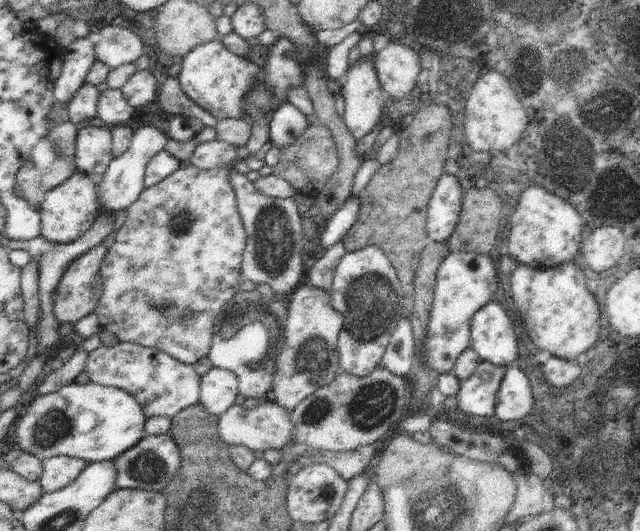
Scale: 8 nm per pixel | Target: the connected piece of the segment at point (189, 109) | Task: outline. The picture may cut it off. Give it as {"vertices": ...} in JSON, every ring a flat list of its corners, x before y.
{"vertices":[[167,77,157,90,157,100,163,110,174,115,183,115,199,119,205,127,213,127,218,123,206,110,194,103,180,87,175,77]]}

